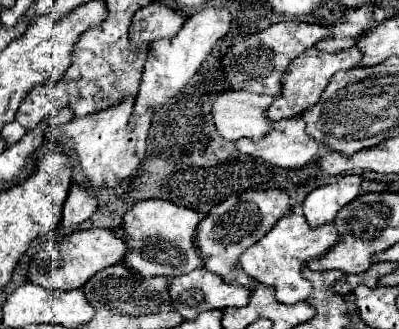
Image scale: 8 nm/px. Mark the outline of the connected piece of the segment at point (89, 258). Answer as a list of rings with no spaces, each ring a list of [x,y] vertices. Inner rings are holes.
[[[106,228],[80,230],[66,236],[62,242],[38,242],[34,246],[34,256],[28,268],[28,278],[32,284],[40,284],[50,290],[74,290],[82,288],[98,270],[114,266],[124,260],[128,252],[128,242]]]

